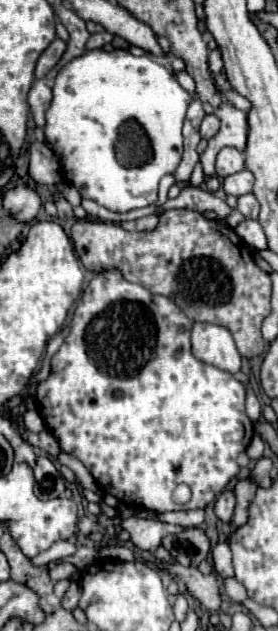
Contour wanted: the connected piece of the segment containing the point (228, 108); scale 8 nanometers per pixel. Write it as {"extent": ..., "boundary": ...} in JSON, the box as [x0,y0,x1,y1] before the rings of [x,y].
{"extent":[201,102,249,176],"boundary":[[[223,102],[217,110],[215,116],[221,122],[219,132],[209,140],[207,150],[201,154],[201,164],[207,176],[215,176],[215,156],[219,154],[221,148],[225,146],[233,146],[241,152],[245,152],[247,146],[247,132],[249,132],[249,124],[247,124],[247,112],[237,110],[233,104]]]}

